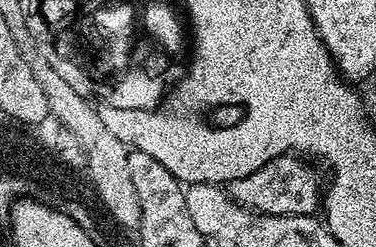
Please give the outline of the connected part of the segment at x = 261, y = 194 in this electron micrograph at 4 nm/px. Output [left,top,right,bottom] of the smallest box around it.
[228,153,320,215]

